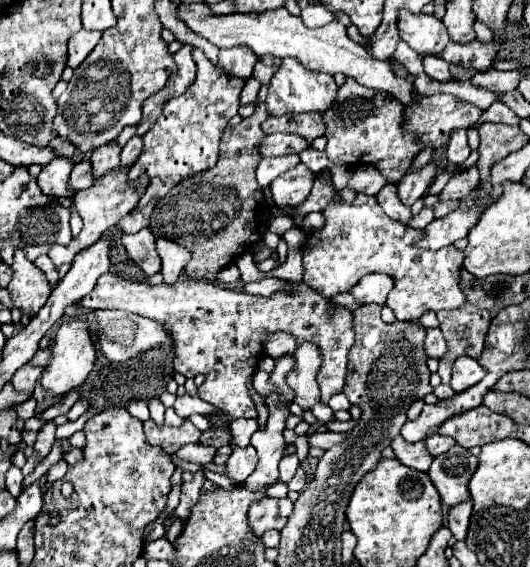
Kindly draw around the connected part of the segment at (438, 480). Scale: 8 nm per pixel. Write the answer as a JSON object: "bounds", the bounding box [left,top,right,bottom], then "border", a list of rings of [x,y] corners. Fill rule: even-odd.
{"bounds":[428,446,478,508],"border":[[[452,446],[448,452],[432,460],[428,476],[448,508],[470,498],[468,482],[470,476],[476,472],[476,466],[478,458],[474,458],[462,446]]]}

